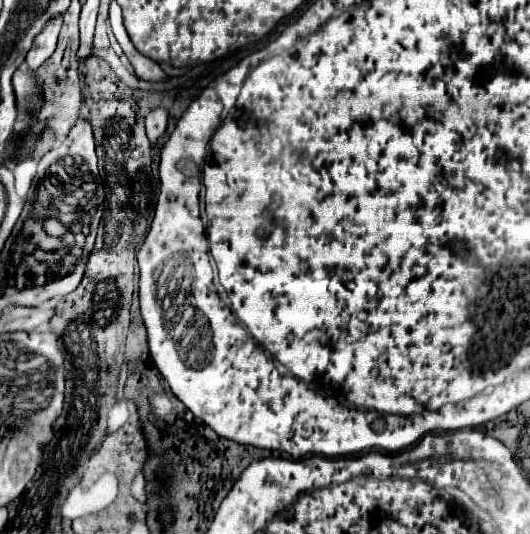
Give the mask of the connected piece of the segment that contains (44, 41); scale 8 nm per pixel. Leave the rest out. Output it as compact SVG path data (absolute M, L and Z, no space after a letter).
M53 19L53 23L49 27L45 27L45 31L41 35L37 35L33 47L27 51L25 55L25 63L29 67L29 73L33 77L37 77L37 69L41 67L41 63L45 59L51 57L51 53L55 51L55 45L57 45L57 35L59 35L59 29L61 29L61 21L63 19Z

